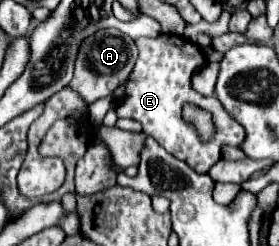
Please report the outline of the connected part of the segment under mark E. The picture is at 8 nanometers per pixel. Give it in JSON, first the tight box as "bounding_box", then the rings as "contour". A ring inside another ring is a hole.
{"bounding_box":[118,34,244,172],"contour":[[[160,34],[156,38],[138,38],[138,62],[130,74],[126,98],[118,104],[118,118],[138,120],[148,136],[152,136],[164,150],[174,158],[186,162],[196,172],[208,172],[220,160],[220,146],[232,144],[240,146],[244,140],[244,128],[230,118],[216,96],[202,96],[192,88],[192,76],[198,72],[198,66],[206,64],[206,56],[198,44],[176,34]],[[192,104],[212,114],[216,134],[210,142],[202,142],[196,128],[190,126],[182,116],[182,106]]]}

